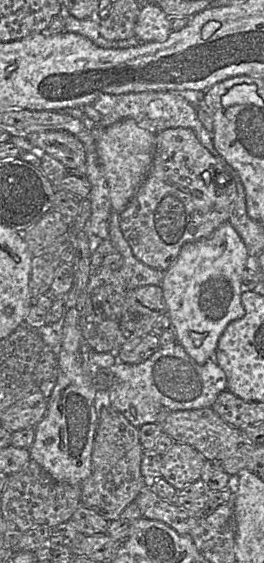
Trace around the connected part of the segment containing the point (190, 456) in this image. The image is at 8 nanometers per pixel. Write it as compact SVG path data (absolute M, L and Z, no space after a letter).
M174 442L162 455L161 476L176 490L180 490L200 478L205 460L192 446Z

